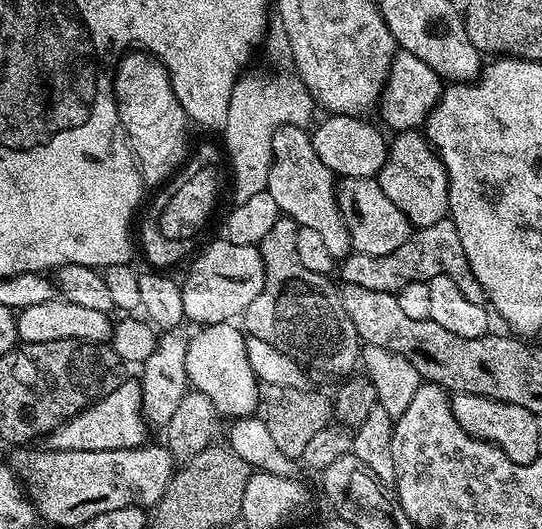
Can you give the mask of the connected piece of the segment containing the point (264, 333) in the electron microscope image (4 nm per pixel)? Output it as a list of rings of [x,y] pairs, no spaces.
[[[288,217],[277,219],[271,229],[267,229],[267,237],[263,237],[259,245],[265,270],[263,289],[259,289],[259,297],[247,305],[243,316],[244,330],[297,360],[302,368],[318,371],[321,375],[348,376],[353,371],[352,367],[358,366],[363,344],[355,333],[355,325],[351,325],[351,317],[347,317],[347,312],[343,310],[340,290],[335,283],[333,287],[332,278],[313,273],[299,261],[298,248],[295,246],[297,231],[296,221]]]

